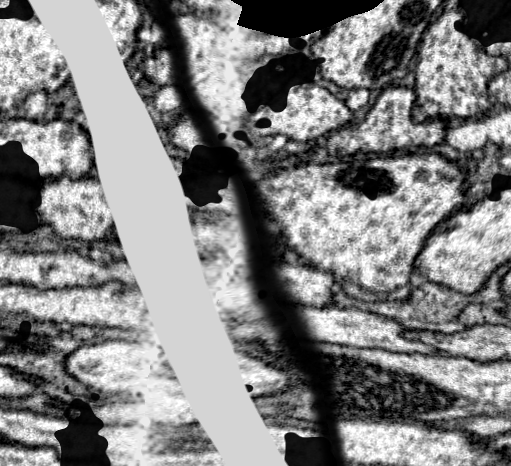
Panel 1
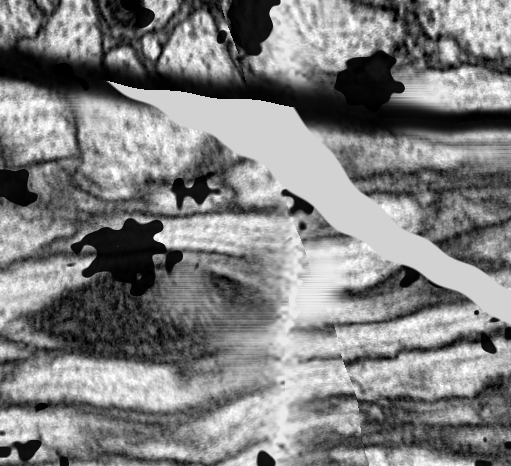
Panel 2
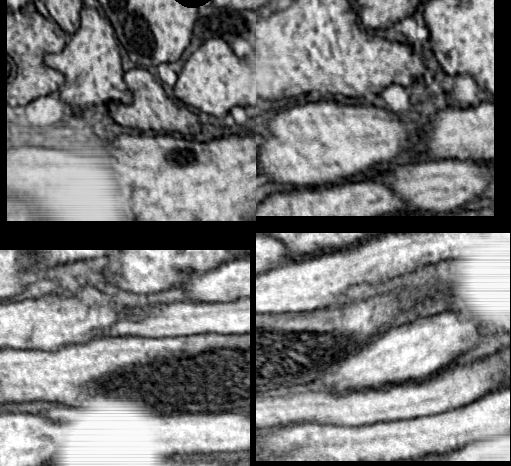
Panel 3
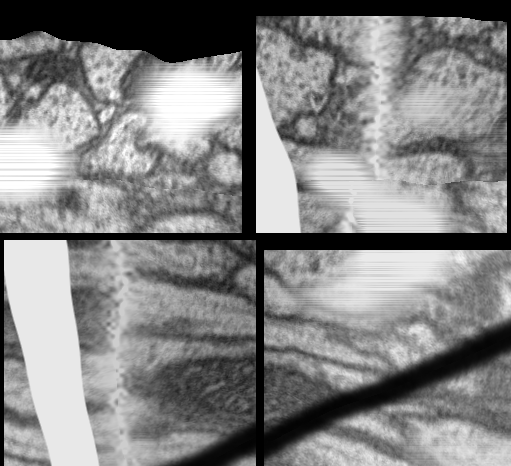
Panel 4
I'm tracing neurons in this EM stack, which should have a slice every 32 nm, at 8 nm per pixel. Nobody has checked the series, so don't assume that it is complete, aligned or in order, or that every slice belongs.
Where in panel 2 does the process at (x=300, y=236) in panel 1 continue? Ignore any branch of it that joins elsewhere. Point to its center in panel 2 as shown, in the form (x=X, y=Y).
(x=129, y=121)

